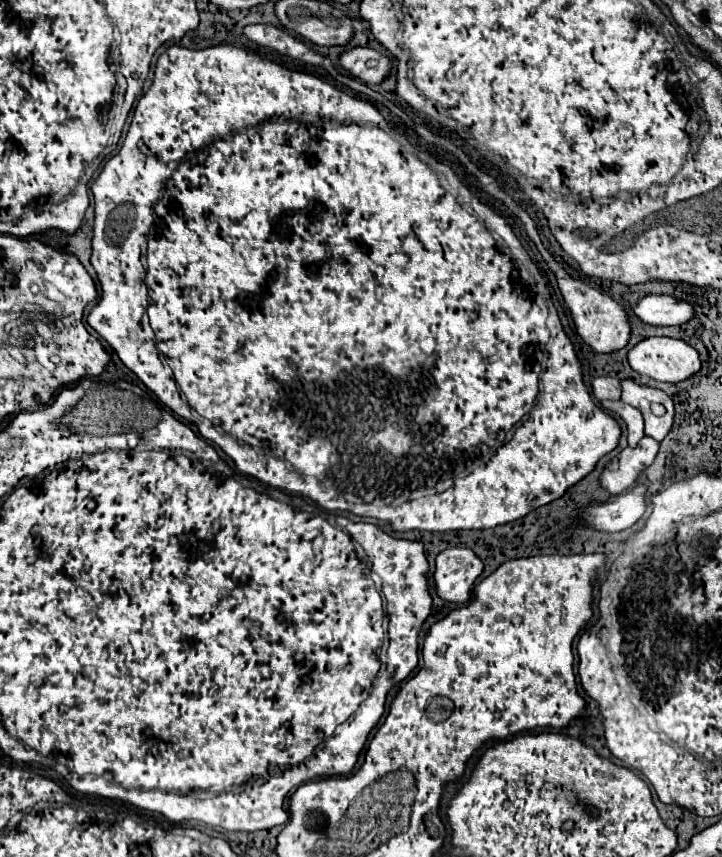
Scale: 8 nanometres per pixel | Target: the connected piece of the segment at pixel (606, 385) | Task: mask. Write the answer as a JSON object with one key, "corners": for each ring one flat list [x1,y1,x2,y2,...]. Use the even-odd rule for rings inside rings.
{"corners":[[611,376,595,378,593,380,593,394,599,400,605,400,605,398,619,400,619,396,621,396,621,382,617,378,611,378]]}

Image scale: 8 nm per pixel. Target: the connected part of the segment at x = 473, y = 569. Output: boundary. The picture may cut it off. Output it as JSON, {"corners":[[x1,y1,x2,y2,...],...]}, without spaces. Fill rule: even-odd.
{"corners":[[447,548,437,556,437,570,433,574,437,594,449,602,467,602,473,594,475,580,483,574,483,562,469,548]]}

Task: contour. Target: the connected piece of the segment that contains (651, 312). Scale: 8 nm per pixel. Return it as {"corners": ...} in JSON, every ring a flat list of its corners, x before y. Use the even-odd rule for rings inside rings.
{"corners":[[645,296,635,306,635,314,653,326,673,326,685,324,693,318,695,308,685,300,677,300,673,296]]}

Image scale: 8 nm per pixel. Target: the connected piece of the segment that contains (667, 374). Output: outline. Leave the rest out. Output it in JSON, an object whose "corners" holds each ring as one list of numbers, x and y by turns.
{"corners":[[647,338,629,352,635,372,659,382,683,382,701,368,699,352,683,340]]}

